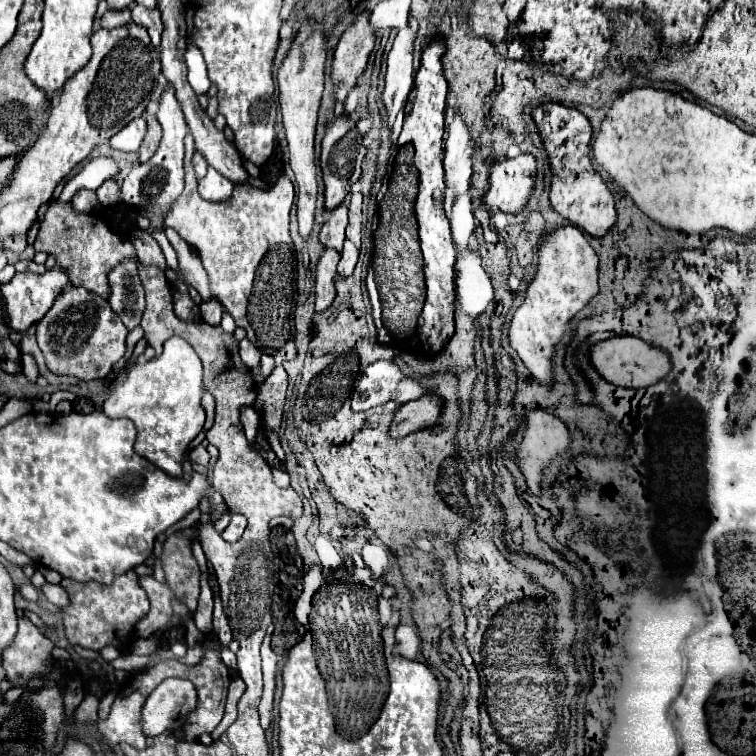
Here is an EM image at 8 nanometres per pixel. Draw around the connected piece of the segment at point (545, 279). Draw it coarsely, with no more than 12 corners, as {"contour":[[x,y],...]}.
{"contour":[[576,226],[540,246],[510,322],[532,376],[554,384],[554,352],[598,294],[598,256]]}

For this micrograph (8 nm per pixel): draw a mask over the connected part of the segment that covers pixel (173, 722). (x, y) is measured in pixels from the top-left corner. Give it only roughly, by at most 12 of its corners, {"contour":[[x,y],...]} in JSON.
{"contour":[[164,680],[142,708],[142,730],[182,728],[196,708],[190,680]]}

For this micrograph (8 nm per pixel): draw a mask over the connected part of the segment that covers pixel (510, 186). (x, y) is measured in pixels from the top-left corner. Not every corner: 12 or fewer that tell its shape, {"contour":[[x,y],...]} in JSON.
{"contour":[[532,154],[494,162],[484,202],[520,214],[534,190]]}

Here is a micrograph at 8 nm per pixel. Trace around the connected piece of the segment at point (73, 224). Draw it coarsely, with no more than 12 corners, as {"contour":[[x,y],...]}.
{"contour":[[54,202],[34,240],[72,286],[110,296],[106,274],[136,256],[98,214]]}

